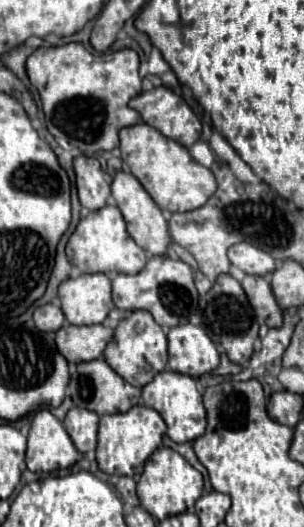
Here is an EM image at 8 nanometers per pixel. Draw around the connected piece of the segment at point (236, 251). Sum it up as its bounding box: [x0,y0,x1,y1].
[228,243,276,277]

